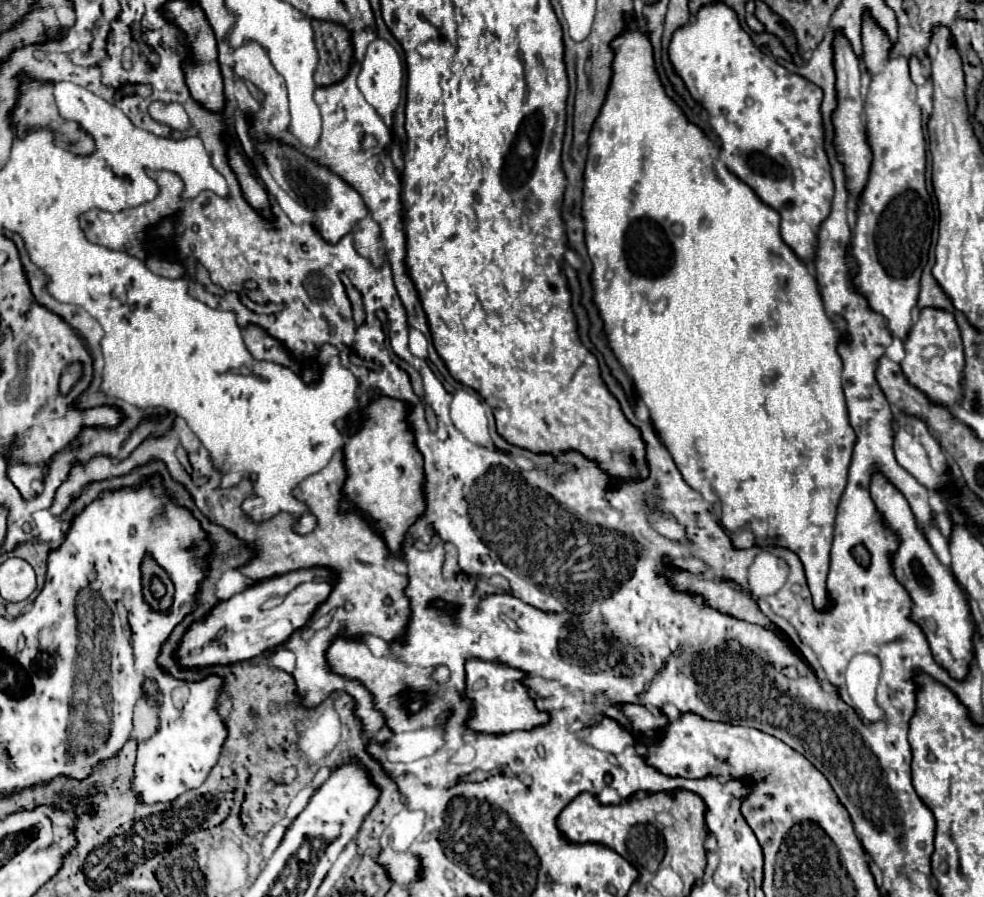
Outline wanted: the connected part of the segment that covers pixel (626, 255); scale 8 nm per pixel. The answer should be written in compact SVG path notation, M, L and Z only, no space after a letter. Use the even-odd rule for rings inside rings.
M631 20L627 36L619 36L619 40L615 40L615 80L611 80L607 100L599 112L599 120L595 122L589 140L581 218L585 226L585 246L593 264L593 304L603 320L607 346L613 350L613 356L623 366L629 380L635 384L643 404L649 408L657 436L669 450L679 472L683 474L687 484L703 496L707 504L719 504L719 524L729 532L733 548L745 550L753 546L781 546L795 552L803 562L805 578L813 596L813 606L819 612L829 610L833 606L827 592L833 524L839 500L847 484L851 448L855 442L855 432L849 424L843 396L843 364L841 360L837 360L837 342L839 332L843 332L843 320L835 318L833 322L827 316L815 278L781 238L779 214L771 206L763 204L759 196L719 160L719 148L695 124L691 124L681 108L665 94L655 74L653 50L647 34L639 30L639 24L635 20ZM607 270L613 272L611 280L605 278ZM803 438L817 438L817 444L811 446L811 458L805 460L805 464L799 464L799 448Z

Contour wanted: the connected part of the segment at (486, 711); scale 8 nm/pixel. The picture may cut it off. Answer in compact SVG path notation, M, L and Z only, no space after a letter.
M467 660L465 662L465 698L471 700L469 716L465 726L479 734L509 734L515 730L533 730L547 724L551 718L547 712L537 710L535 700L529 696L529 688L523 684L527 674L519 668L505 664L485 662L485 660Z

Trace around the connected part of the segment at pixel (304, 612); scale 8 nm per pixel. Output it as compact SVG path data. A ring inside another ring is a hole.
M325 568L297 570L249 586L247 590L219 602L213 610L193 622L177 646L177 662L185 670L207 666L229 666L251 660L279 644L295 630L303 628L311 612L329 596L333 574Z

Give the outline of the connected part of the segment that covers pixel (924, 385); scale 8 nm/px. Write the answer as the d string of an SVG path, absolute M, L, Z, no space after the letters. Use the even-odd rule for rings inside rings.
M925 308L919 314L919 320L913 324L907 340L905 340L905 360L901 362L903 374L907 376L909 384L921 390L929 402L937 406L945 406L951 414L957 406L957 398L963 396L963 370L965 370L965 354L963 354L963 342L957 330L957 324L953 320L953 314ZM927 346L939 346L943 350L943 356L933 356L929 360L923 358L921 350Z

